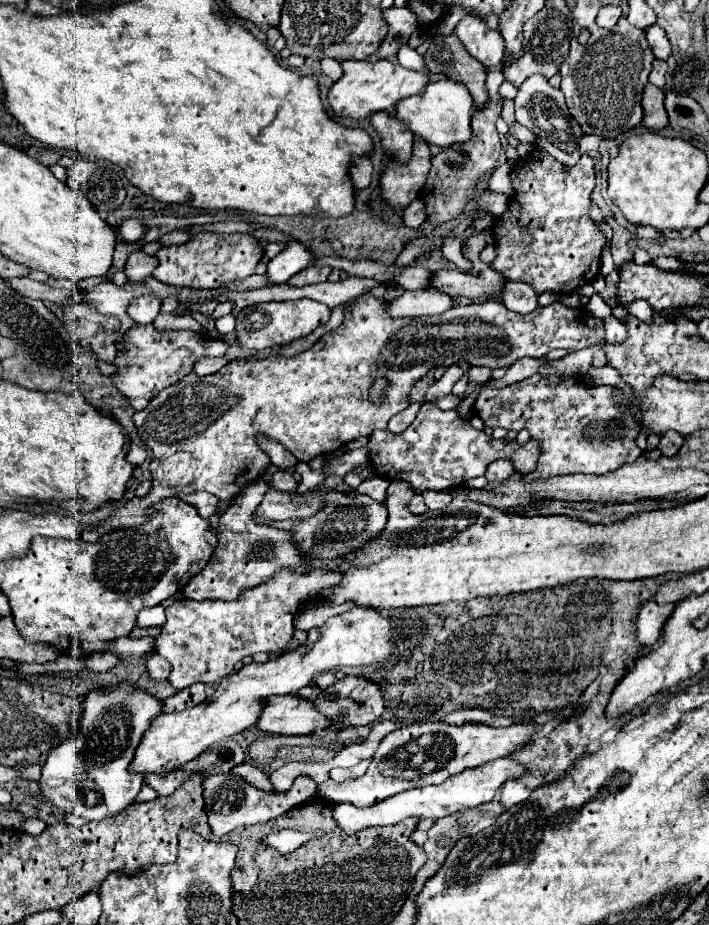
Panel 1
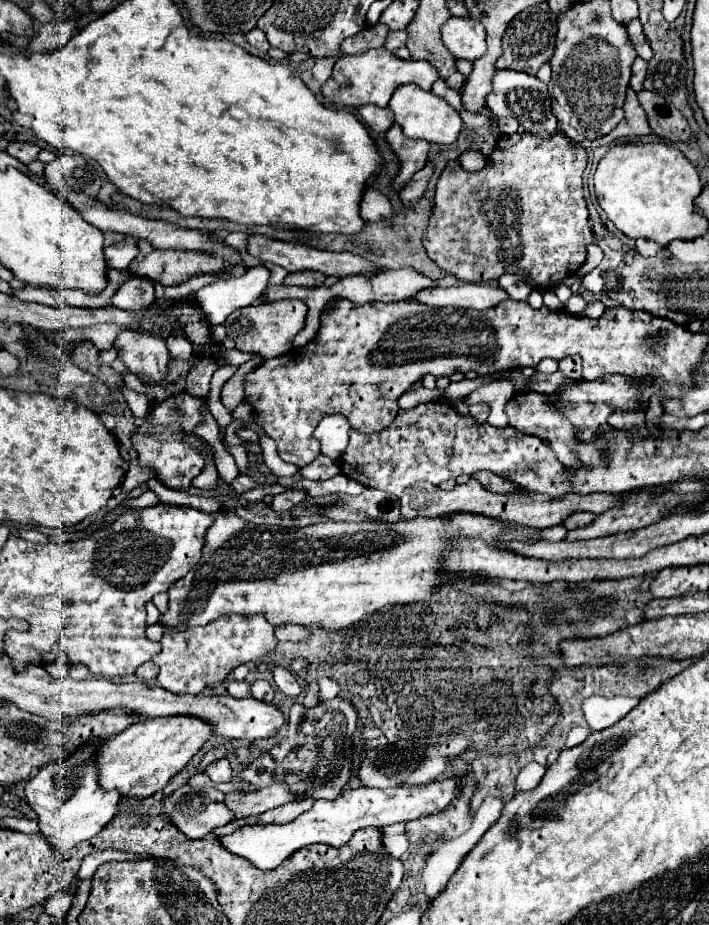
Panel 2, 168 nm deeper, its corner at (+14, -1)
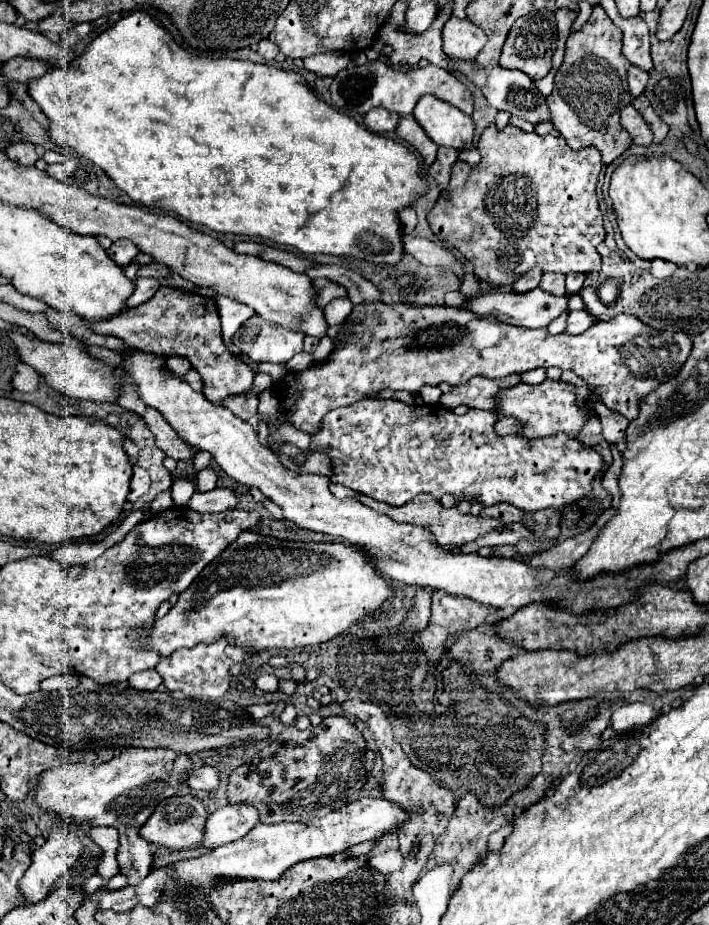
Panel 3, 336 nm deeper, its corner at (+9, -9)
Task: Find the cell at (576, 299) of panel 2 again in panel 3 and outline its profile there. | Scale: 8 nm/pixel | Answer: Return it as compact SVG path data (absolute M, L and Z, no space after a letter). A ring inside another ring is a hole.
M533 289L525 295L519 293L503 293L503 291L485 291L485 293L477 293L475 297L467 297L461 303L461 309L467 309L471 313L475 313L477 317L495 317L503 323L509 325L523 325L523 327L547 327L553 319L557 319L561 313L569 313L569 297L557 297L553 293L547 293L543 289Z

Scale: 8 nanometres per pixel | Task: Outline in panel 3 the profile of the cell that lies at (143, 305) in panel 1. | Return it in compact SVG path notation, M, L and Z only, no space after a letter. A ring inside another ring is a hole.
M137 277L137 281L135 281L135 291L131 293L131 297L127 299L127 307L139 307L141 303L145 303L145 301L149 301L155 293L157 293L157 289L159 289L161 285L159 285L159 281L157 279L151 279L151 277Z

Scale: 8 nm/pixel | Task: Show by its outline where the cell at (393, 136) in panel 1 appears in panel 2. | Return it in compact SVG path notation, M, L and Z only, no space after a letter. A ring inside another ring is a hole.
M362 105L358 109L358 113L362 115L362 119L366 121L366 125L370 125L376 133L384 133L392 127L394 123L394 113L390 111L390 107L378 107L378 105Z

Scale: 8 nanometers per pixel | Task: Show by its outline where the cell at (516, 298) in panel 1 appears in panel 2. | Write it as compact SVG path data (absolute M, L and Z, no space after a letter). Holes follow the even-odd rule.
M518 271L516 275L512 273L506 273L500 277L500 287L510 295L510 299L516 299L516 301L524 301L528 299L528 295L532 293L532 283L526 279L526 273L524 271Z

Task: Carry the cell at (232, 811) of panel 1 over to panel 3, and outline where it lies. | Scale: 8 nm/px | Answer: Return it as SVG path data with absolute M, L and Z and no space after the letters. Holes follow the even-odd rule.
M173 795L155 807L153 815L147 819L147 823L141 829L141 837L145 837L153 845L161 845L171 851L199 847L199 843L203 843L203 825L207 821L207 815L209 813L201 799L193 795ZM173 801L181 801L181 803L173 805Z

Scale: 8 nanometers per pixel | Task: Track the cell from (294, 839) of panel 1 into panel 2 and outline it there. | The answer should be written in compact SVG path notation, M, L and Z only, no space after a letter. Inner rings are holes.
M456 779L436 781L430 785L420 787L394 787L394 789L370 789L370 787L358 787L344 791L336 801L316 801L310 811L304 811L296 819L288 823L268 823L268 825L244 825L242 829L218 837L222 847L234 855L240 855L248 859L254 867L262 871L276 869L284 859L288 859L294 851L324 843L332 847L342 847L350 841L350 837L366 827L386 827L392 823L406 823L410 819L418 819L424 815L432 815L442 811L448 803L452 803L460 793L460 785Z

